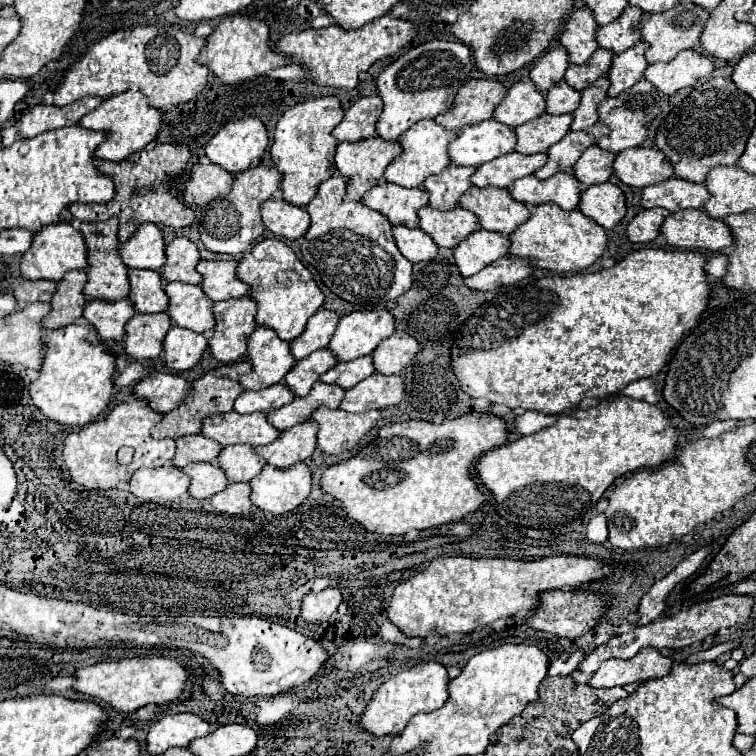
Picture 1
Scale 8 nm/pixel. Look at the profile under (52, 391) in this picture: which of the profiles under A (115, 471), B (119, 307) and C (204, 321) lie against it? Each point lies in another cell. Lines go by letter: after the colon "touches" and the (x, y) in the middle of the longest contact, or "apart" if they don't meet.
A: touches (94, 420)
B: touches (92, 327)
C: apart

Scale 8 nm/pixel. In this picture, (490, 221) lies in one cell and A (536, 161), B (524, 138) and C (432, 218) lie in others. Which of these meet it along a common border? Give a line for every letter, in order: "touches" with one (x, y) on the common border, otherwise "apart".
A: touches (490, 186)
B: apart
C: touches (471, 212)

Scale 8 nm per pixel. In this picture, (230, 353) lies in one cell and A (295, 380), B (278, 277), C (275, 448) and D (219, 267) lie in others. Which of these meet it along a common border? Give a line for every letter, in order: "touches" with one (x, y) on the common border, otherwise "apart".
A: apart
B: touches (255, 309)
C: apart
D: touches (230, 298)

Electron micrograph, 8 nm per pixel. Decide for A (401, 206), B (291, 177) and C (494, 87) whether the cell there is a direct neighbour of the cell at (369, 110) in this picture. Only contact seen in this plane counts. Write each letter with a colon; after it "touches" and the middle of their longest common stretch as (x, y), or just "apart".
A: apart
B: touches (334, 128)
C: apart

